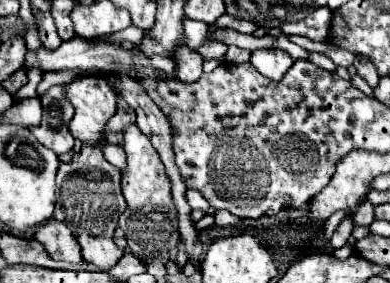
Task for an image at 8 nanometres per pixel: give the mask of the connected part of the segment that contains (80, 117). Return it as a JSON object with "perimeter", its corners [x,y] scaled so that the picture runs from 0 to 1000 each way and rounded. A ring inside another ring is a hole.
{"perimeter":[[[218,265],[218,272],[197,272],[177,293],[172,343],[177,343],[182,371],[192,378],[192,406],[187,406],[187,428],[182,428],[187,484],[203,491],[218,512],[233,512],[233,519],[264,512],[269,505],[269,442],[295,406],[295,385],[300,385],[295,314],[264,272]]]}

